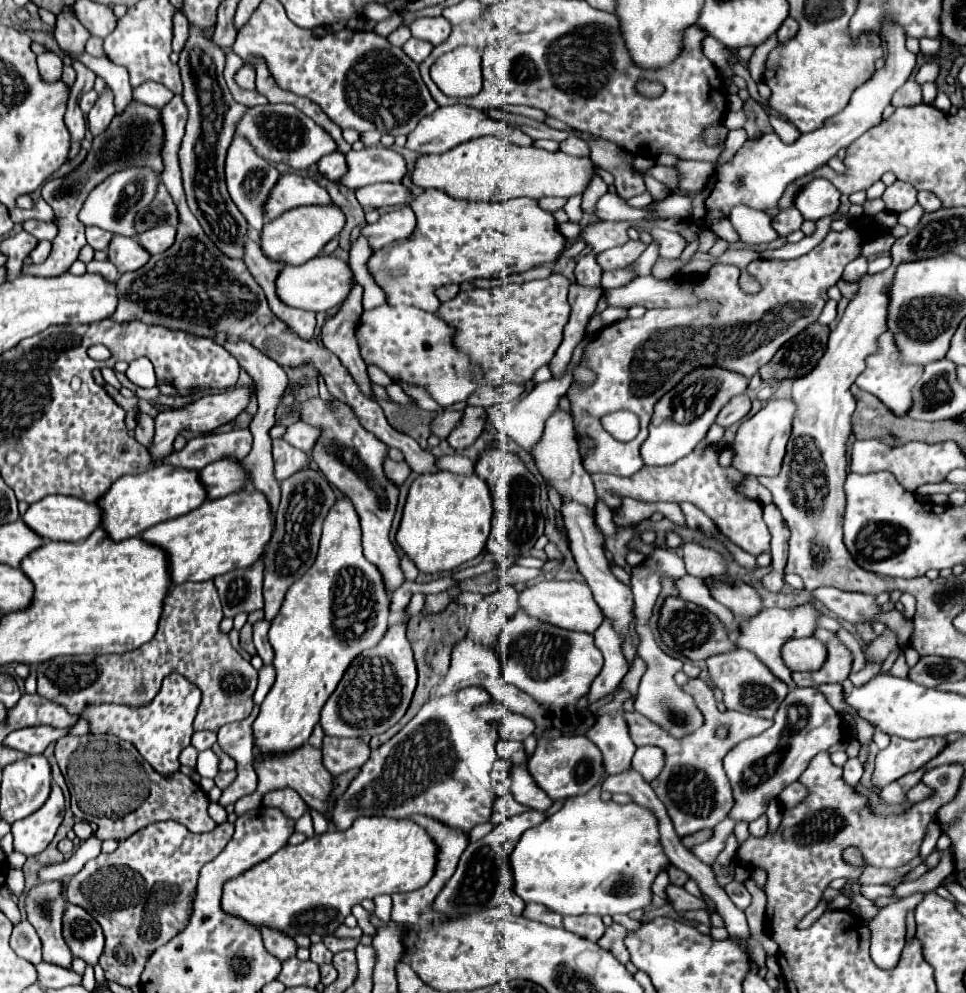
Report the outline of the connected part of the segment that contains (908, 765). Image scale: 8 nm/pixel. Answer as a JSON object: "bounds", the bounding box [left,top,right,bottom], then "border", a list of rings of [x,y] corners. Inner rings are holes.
{"bounds":[873,737,947,789],"border":[[[891,737],[889,747],[879,751],[875,759],[875,771],[873,771],[875,789],[883,789],[885,785],[893,783],[905,773],[923,767],[945,747],[945,743],[947,741],[943,737],[929,737],[917,741]]]}

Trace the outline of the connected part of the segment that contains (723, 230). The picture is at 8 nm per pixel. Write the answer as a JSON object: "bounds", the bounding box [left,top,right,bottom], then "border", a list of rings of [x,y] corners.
{"bounds":[709,219,741,243],"border":[[[724,219],[714,224],[713,227],[709,227],[709,229],[711,229],[717,237],[721,237],[721,239],[725,239],[725,241],[729,241],[729,243],[741,243],[741,239],[739,239],[739,235],[737,235],[737,231],[733,229],[733,225],[729,219]]]}

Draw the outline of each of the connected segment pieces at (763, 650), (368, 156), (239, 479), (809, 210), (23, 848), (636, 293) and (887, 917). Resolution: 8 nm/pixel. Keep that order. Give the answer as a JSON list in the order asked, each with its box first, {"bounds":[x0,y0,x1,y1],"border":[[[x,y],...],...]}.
[{"bounds":[735,605,819,689],"border":[[[803,605],[803,607],[795,607],[795,609],[777,609],[777,611],[775,609],[763,609],[763,611],[759,611],[759,615],[743,619],[735,645],[741,649],[747,649],[747,651],[753,651],[757,655],[757,659],[761,659],[761,663],[765,663],[769,667],[769,671],[773,671],[773,675],[777,675],[791,689],[795,689],[797,685],[793,685],[791,671],[783,665],[781,647],[787,639],[813,635],[817,617],[819,617],[819,611],[813,605]]]},{"bounds":[337,147,407,189],"border":[[[365,147],[347,153],[349,171],[337,181],[347,189],[359,189],[371,183],[401,181],[407,175],[405,159],[387,147]]]},{"bounds":[199,459,249,499],"border":[[[229,459],[209,463],[199,471],[199,479],[201,485],[205,487],[207,499],[225,497],[249,485],[249,475],[241,467],[241,461],[229,461]]]},{"bounds":[795,179,841,221],"border":[[[813,179],[795,199],[795,207],[801,211],[803,219],[809,221],[819,221],[821,217],[837,213],[839,205],[841,193],[827,179]]]},{"bounds":[11,783,63,857],"border":[[[53,783],[51,795],[45,801],[45,805],[33,815],[15,821],[11,825],[13,849],[27,857],[41,853],[51,843],[61,821],[63,821],[63,793],[61,787]]]},{"bounds":[603,275,697,309],"border":[[[651,275],[635,277],[631,283],[615,289],[605,289],[603,297],[609,307],[643,305],[645,309],[653,309],[653,307],[683,307],[697,303],[687,289],[673,287],[665,281],[653,279]]]},{"bounds":[871,893,925,969],"border":[[[913,893],[897,903],[889,903],[871,919],[871,959],[881,969],[893,969],[905,945],[905,915],[915,909],[925,895]]]}]

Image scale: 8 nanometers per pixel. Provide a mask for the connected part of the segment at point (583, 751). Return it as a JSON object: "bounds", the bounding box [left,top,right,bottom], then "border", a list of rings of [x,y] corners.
{"bounds":[527,735,605,801],"border":[[[561,735],[553,741],[539,741],[535,753],[527,763],[527,771],[553,801],[567,799],[573,795],[585,795],[595,785],[599,785],[605,773],[601,751],[593,741],[589,741],[583,735],[573,735],[573,737]]]}

